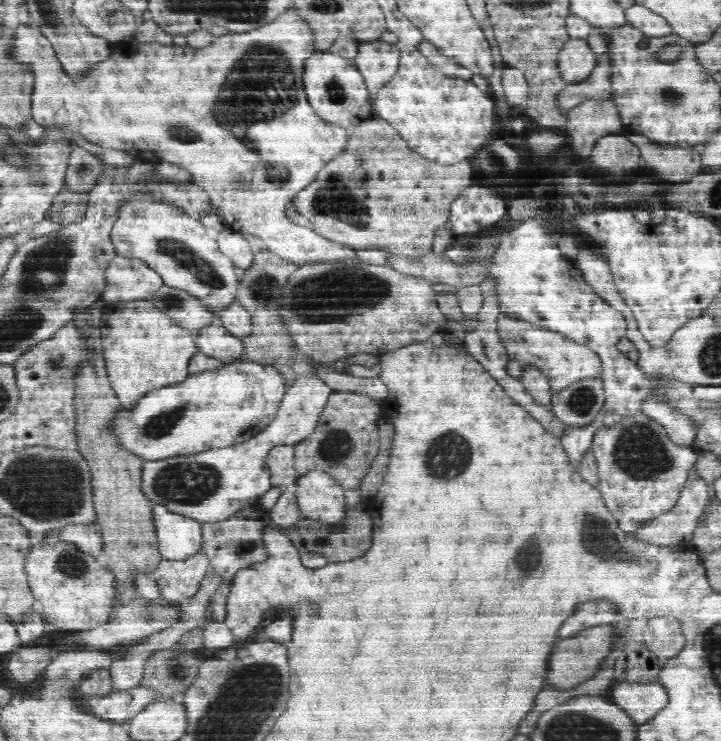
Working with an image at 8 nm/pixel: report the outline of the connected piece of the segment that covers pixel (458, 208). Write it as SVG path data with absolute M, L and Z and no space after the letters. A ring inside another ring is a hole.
M474 182L472 194L460 194L450 204L450 229L454 235L480 233L480 226L494 225L506 217L506 200L492 188Z

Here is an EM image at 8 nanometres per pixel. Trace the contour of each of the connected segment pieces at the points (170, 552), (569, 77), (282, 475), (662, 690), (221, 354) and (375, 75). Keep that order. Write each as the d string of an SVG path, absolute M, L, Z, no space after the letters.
M155 505L153 511L159 551L164 559L186 560L200 552L201 521L162 505Z
M572 38L564 42L559 53L559 69L567 82L584 80L596 68L598 53L590 47L587 38Z
M279 444L270 448L265 458L271 472L272 486L282 487L294 481L295 445Z
M660 680L646 684L617 682L611 688L608 698L623 708L636 724L642 725L669 705L667 690Z
M214 324L197 335L199 351L221 360L226 365L242 360L247 347L242 337L234 336L222 324Z
M380 38L372 42L361 42L353 63L362 74L364 83L368 84L367 90L380 90L396 74L399 58L400 53L395 44Z

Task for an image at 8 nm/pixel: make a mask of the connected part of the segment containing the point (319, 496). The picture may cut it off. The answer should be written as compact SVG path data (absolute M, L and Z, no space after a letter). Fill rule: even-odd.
M309 472L296 483L295 494L304 518L329 527L346 522L350 511L346 491L328 474Z

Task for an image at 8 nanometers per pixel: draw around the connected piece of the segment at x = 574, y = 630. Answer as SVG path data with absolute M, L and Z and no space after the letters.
M588 601L584 603L578 603L576 605L576 612L572 613L572 616L560 626L558 629L558 634L560 634L559 638L570 638L574 636L574 634L578 634L581 630L586 628L590 628L592 626L596 626L596 624L610 624L615 623L616 620L620 618L618 614L616 614L618 610L612 606L612 603L608 601Z

